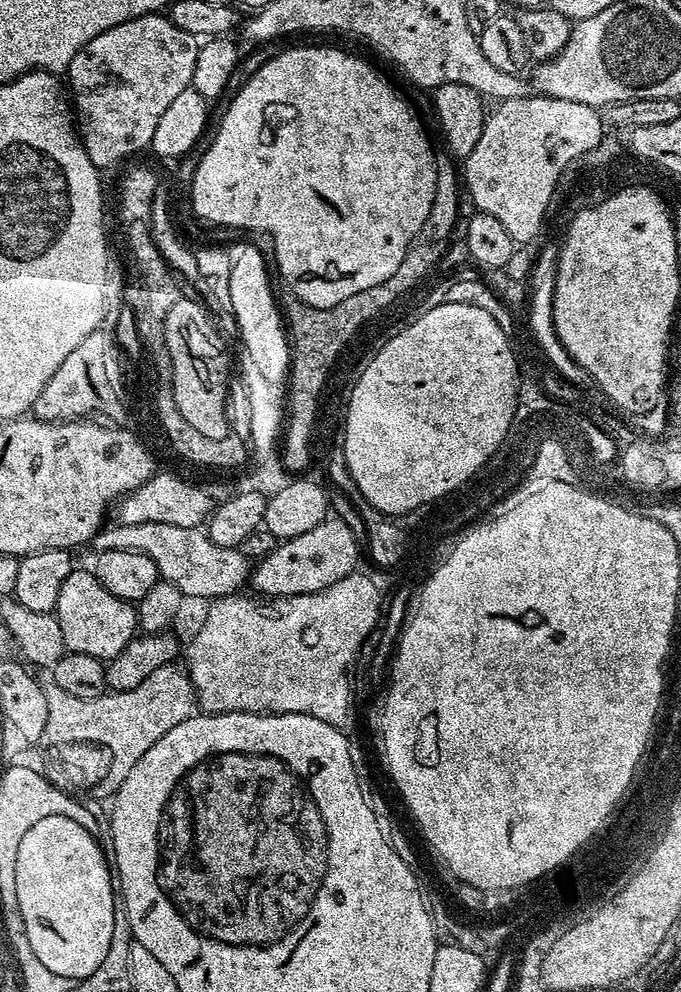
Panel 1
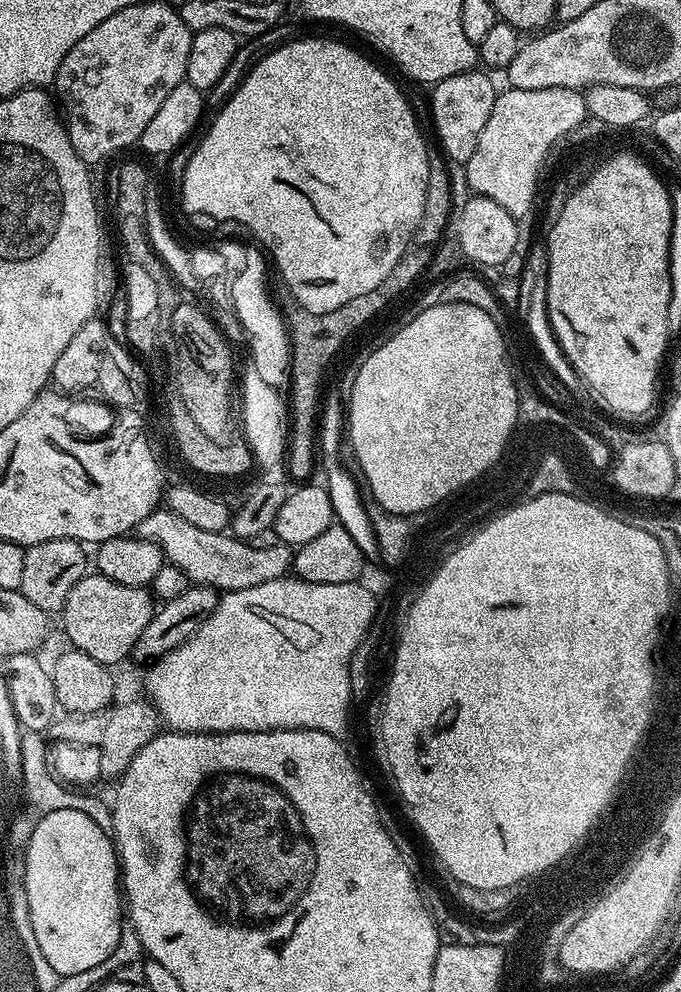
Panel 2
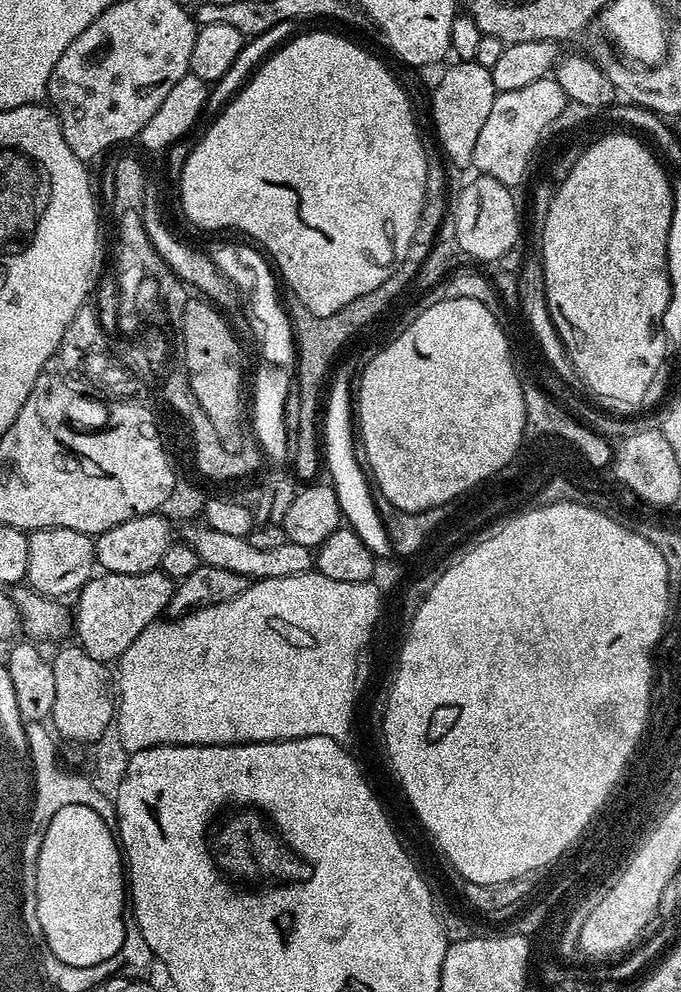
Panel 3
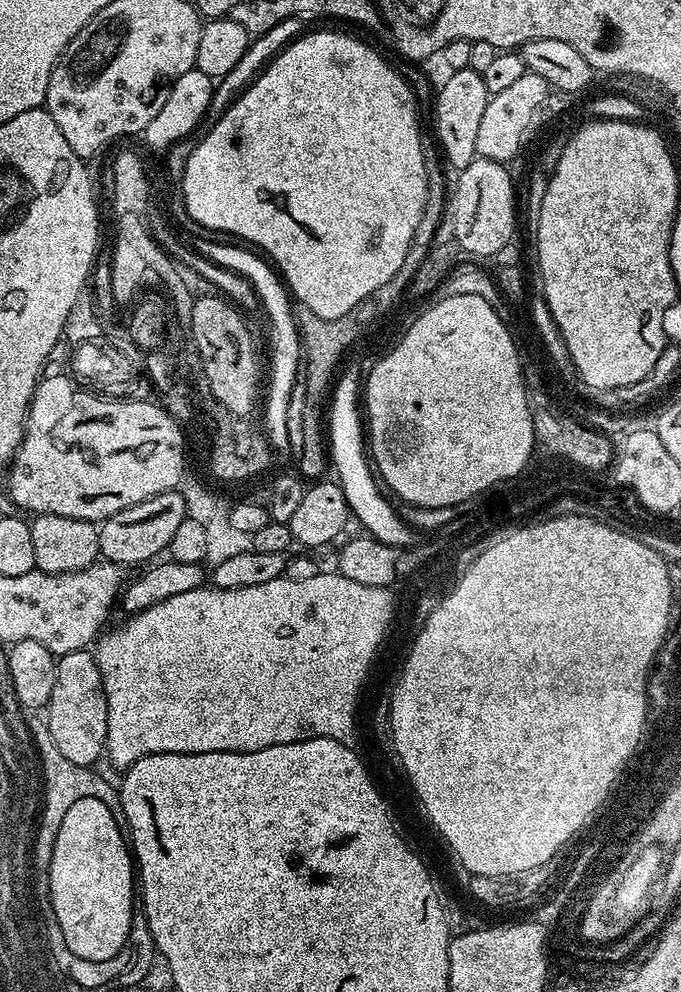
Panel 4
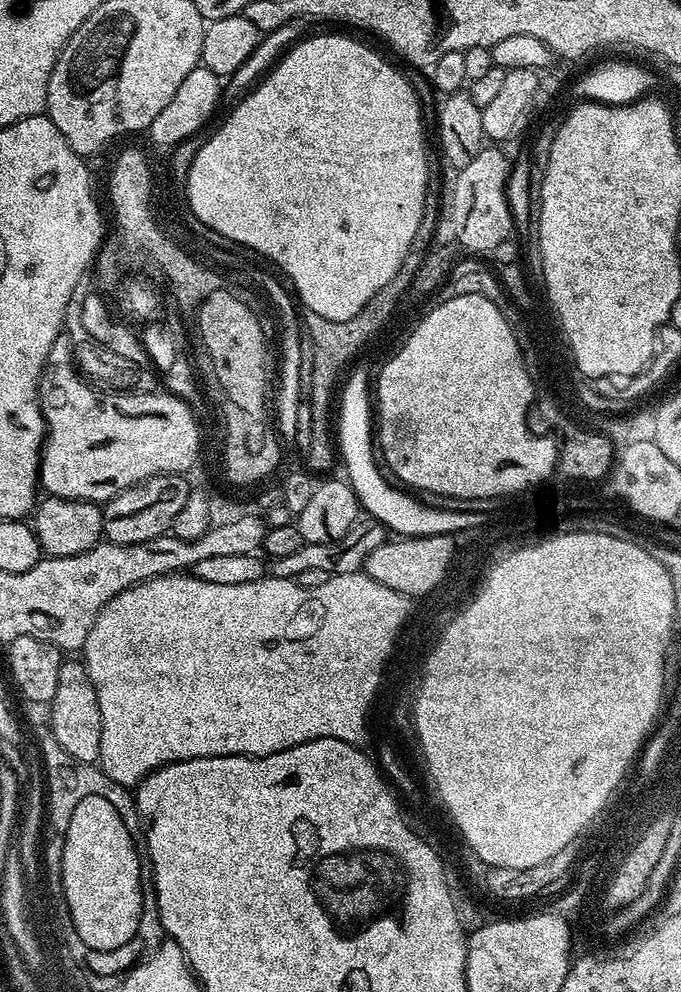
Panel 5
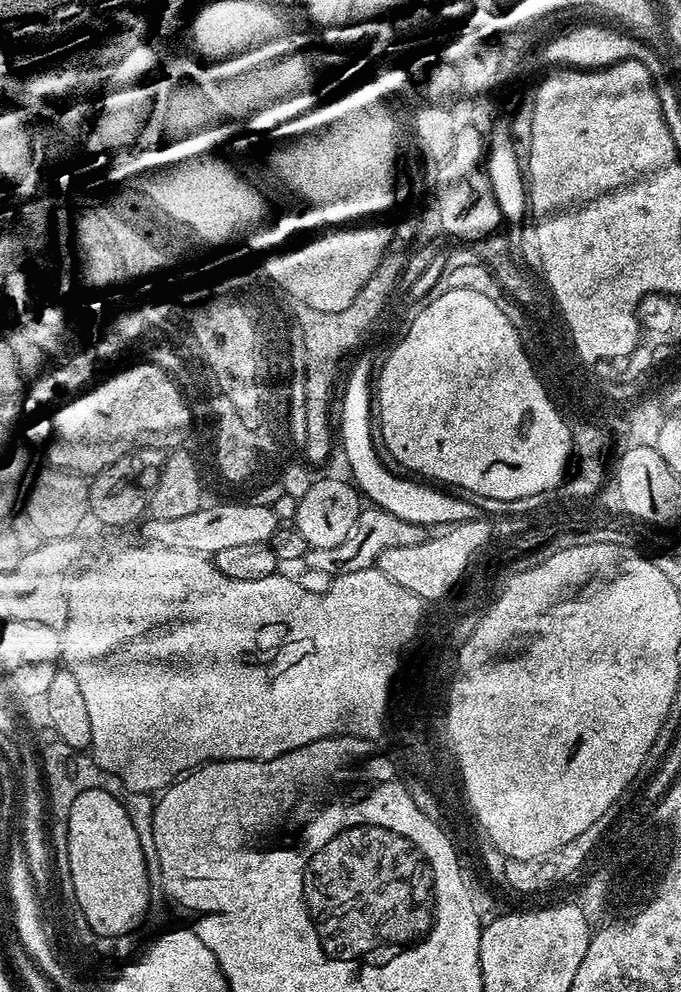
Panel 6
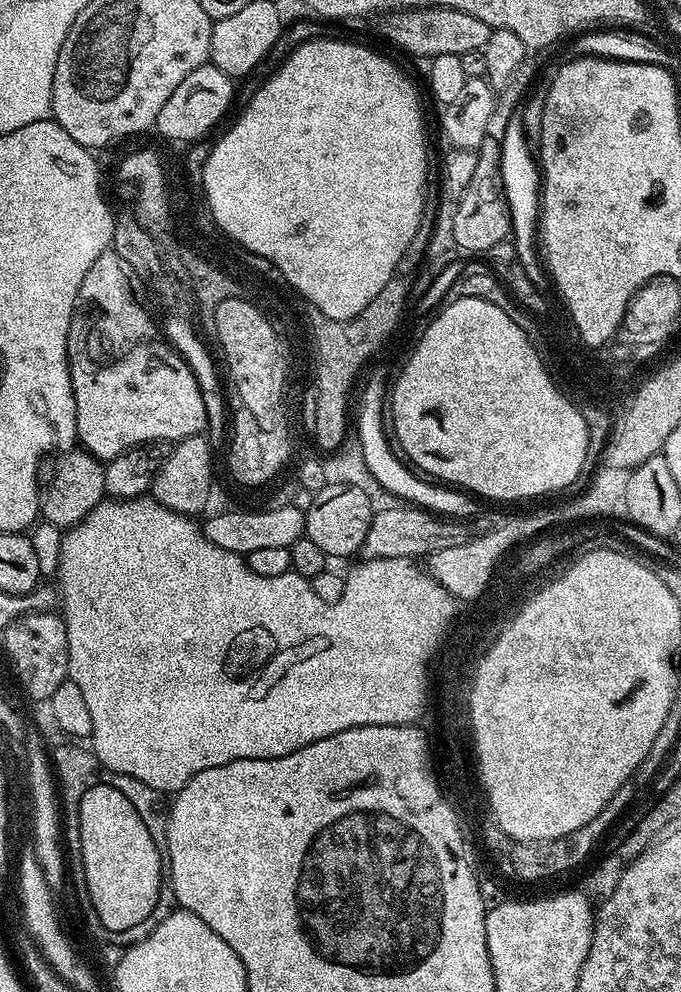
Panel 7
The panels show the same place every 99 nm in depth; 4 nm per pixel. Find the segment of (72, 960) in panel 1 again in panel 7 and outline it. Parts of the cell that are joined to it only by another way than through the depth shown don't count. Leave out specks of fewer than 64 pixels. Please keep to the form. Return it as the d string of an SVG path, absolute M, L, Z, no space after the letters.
M107 778L91 788L82 801L82 846L78 855L88 864L88 888L92 888L92 900L100 908L100 920L112 928L112 940L118 944L125 939L120 928L144 920L148 908L152 908L152 900L156 900L154 856L161 849L149 841L148 832L123 793L121 779Z

